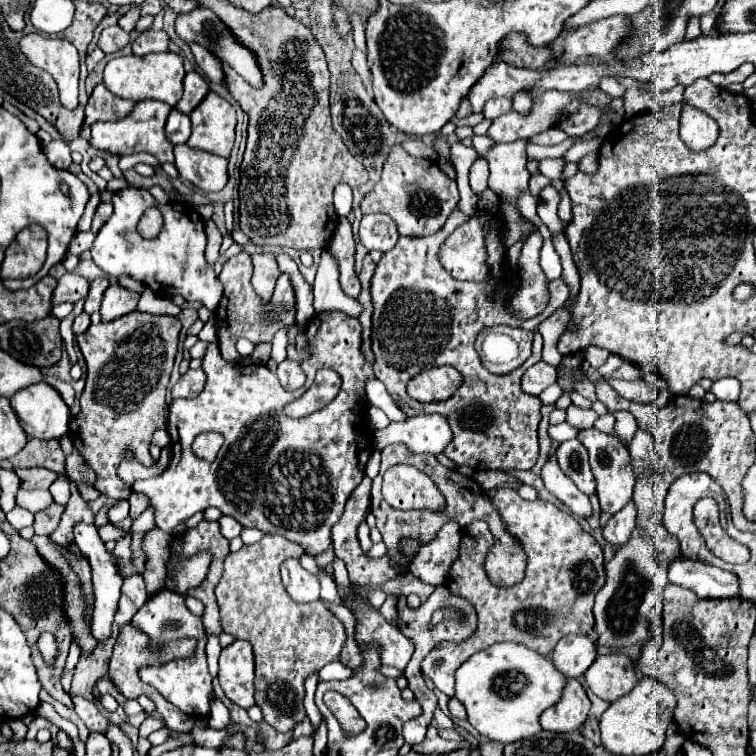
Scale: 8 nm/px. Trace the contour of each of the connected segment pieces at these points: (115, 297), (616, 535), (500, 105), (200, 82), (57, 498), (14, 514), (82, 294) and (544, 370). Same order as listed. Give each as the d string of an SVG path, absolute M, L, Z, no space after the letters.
M110 285L110 287L106 289L104 299L102 299L102 305L100 305L102 321L108 323L108 321L114 321L114 319L118 319L118 317L134 311L138 299L140 299L138 293L126 291L126 289L120 287L120 285Z
M628 501L604 527L604 537L610 543L626 543L636 527L636 503Z
M496 97L496 99L490 99L490 101L486 101L486 105L484 105L484 117L486 119L496 119L496 117L500 117L500 115L504 115L504 113L510 113L512 111L512 99L508 99L508 97Z
M196 71L186 73L186 77L184 77L184 95L178 101L176 109L180 113L188 115L206 97L206 93L208 93L208 83L204 81L204 77Z
M58 477L56 481L49 487L50 493L52 493L54 502L65 506L71 496L69 483L64 477Z
M14 507L10 513L6 513L6 519L10 521L10 525L14 525L14 529L22 529L34 523L34 515L22 507Z
M67 272L64 277L58 279L58 287L54 289L52 303L54 305L64 303L64 301L76 303L78 299L86 299L88 297L88 285L90 285L88 279L73 272Z
M546 361L532 365L522 377L522 389L530 395L540 395L552 383L556 383L556 367L548 365Z

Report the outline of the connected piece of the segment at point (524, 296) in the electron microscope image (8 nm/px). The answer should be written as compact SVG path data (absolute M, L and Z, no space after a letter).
M536 231L526 239L520 253L520 271L522 271L524 283L510 297L510 305L522 319L530 319L532 315L540 313L548 303L546 275L538 265L542 243L544 243L544 237Z

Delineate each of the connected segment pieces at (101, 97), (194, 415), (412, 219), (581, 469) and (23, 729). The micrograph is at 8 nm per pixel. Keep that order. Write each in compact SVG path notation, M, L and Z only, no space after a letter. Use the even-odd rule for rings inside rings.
M102 83L94 87L90 101L86 105L86 123L94 125L96 121L118 121L130 115L134 109L134 101L130 99L118 99L112 95Z
M322 311L318 313L304 329L308 345L308 359L300 361L302 371L306 373L306 385L296 391L282 389L276 373L268 371L266 365L256 363L228 363L216 351L216 343L210 343L204 355L202 369L208 375L204 391L194 399L174 399L168 413L168 433L172 445L170 465L162 475L152 479L134 481L132 489L138 493L146 493L150 497L150 505L156 509L156 527L170 533L184 523L194 513L204 511L208 507L218 507L224 515L238 519L244 527L256 527L264 533L276 533L290 541L296 541L304 547L308 555L322 553L330 543L330 529L340 519L346 499L354 491L354 487L362 481L366 461L374 451L372 445L372 429L366 421L366 381L374 379L372 363L366 361L362 349L362 327L356 319L338 311ZM318 369L334 369L342 377L340 395L328 403L324 409L302 417L290 419L282 413L282 405L302 397L306 389L312 385ZM202 431L218 431L224 435L224 445L214 463L206 463L198 459L190 445L196 435Z
M394 145L384 163L382 179L362 199L360 209L364 215L388 213L396 221L400 235L432 235L438 229L442 229L456 203L458 203L456 181L452 181L438 167L438 163L430 159L412 157L402 149L402 145Z
M570 439L560 443L556 455L558 455L560 469L576 483L576 487L586 495L592 495L596 491L596 481L590 471L586 447L582 447L580 441Z
M21 718L5 720L13 731L11 740L19 741L25 739L28 727L24 724Z

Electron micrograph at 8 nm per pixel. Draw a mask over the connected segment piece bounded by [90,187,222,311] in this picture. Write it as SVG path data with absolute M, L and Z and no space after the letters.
M128 187L114 193L112 205L114 205L114 213L102 225L100 235L96 235L96 241L90 249L92 261L104 273L116 279L120 279L122 275L128 275L144 283L158 295L164 295L164 297L182 295L186 301L200 301L210 311L214 311L218 307L218 301L222 299L222 285L214 269L208 265L204 257L206 231L204 231L204 219L196 213L196 209L180 201L170 201L162 205L160 211L164 215L164 227L160 235L154 239L144 239L136 227L144 211L148 207L158 205L154 197L146 189Z

